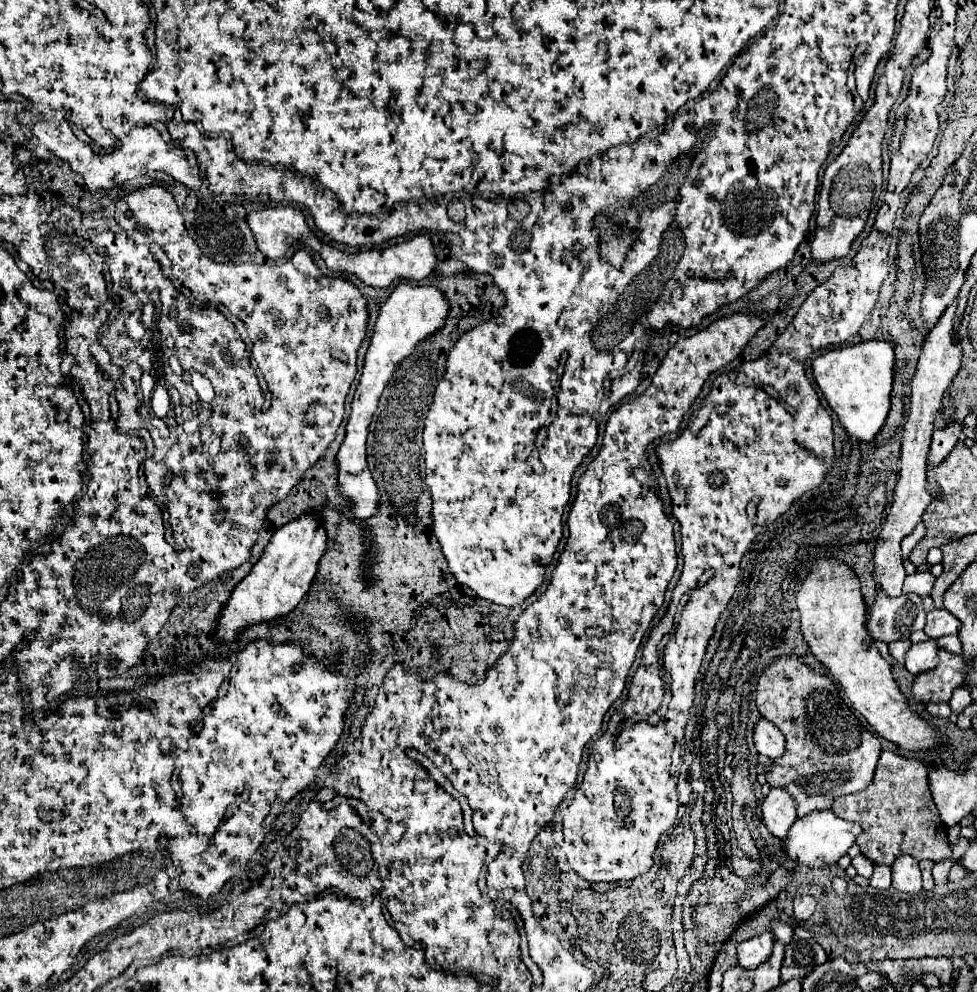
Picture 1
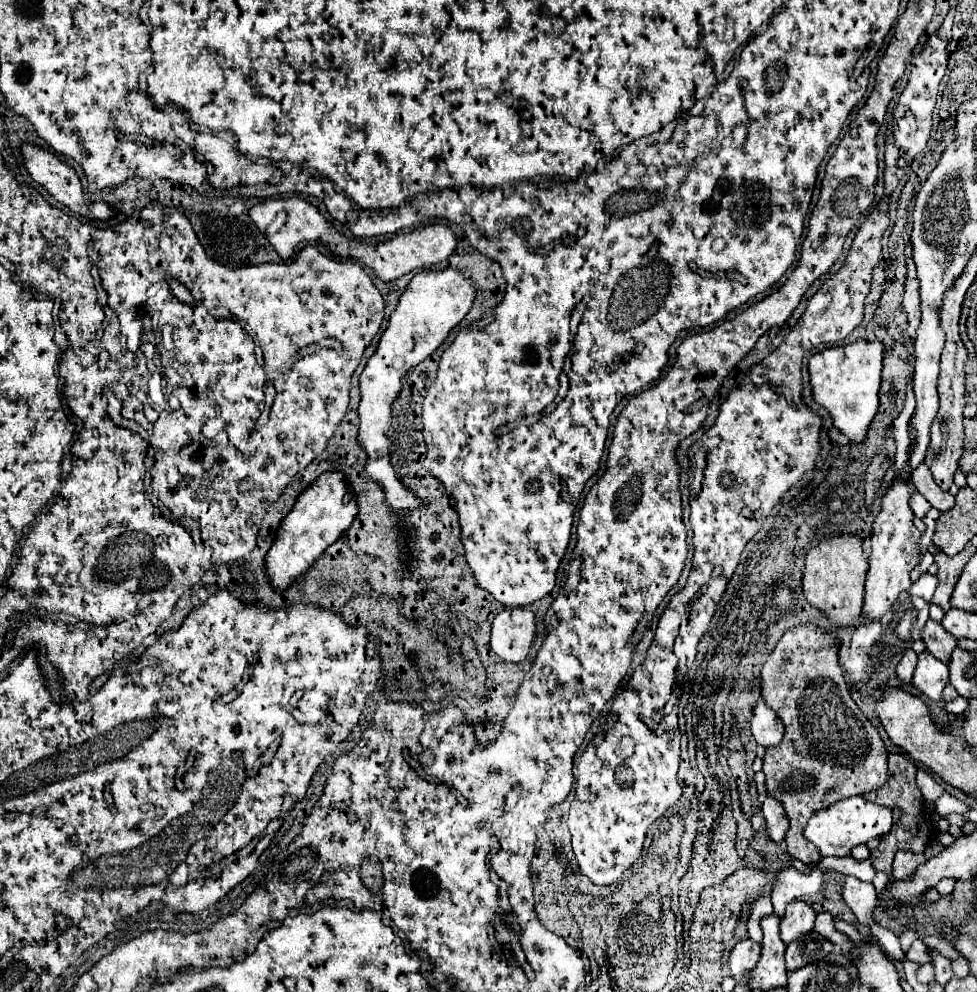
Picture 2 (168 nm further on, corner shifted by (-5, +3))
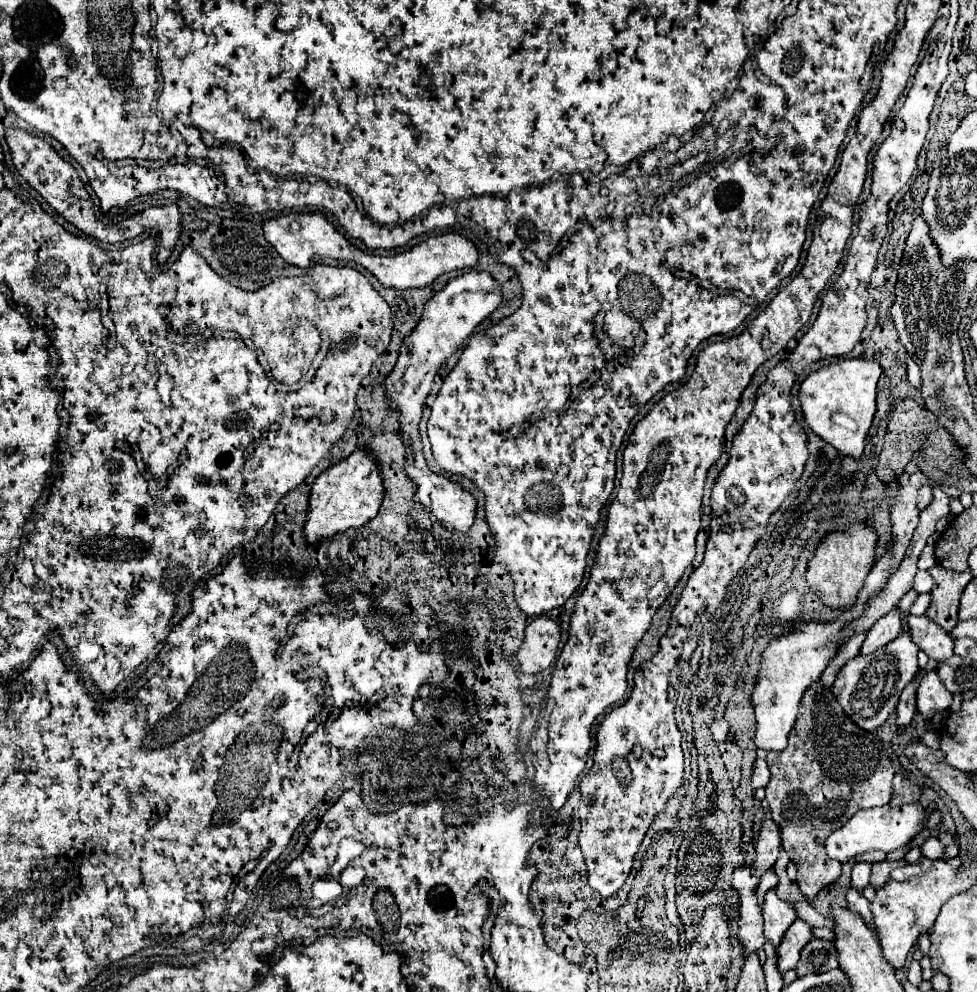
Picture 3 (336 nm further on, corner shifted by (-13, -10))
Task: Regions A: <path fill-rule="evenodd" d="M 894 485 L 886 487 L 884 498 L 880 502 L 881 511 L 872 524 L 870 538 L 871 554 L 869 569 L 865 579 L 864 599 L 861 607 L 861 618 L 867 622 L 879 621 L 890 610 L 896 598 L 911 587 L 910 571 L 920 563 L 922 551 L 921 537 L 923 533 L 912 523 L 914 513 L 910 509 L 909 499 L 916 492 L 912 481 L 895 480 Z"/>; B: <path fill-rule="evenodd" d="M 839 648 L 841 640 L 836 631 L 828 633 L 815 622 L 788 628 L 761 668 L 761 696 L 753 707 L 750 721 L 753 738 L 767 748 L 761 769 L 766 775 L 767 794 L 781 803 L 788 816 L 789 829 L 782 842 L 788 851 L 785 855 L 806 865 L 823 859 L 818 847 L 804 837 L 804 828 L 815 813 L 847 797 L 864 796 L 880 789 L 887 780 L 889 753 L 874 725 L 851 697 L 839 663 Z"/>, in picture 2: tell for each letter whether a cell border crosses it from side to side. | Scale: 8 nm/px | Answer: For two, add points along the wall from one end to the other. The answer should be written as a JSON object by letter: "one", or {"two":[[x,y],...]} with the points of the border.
{"A":"one","B":{"two":[[761,695],[781,720],[784,728],[779,742],[774,746],[766,747]]}}

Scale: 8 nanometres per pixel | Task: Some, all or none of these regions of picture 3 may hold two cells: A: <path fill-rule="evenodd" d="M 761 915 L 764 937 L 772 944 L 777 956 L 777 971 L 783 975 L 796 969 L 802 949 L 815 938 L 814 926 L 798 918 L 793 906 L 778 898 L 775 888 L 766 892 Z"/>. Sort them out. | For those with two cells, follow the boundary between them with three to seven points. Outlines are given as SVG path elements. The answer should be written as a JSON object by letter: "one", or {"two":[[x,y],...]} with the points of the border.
{"A":{"two":[[797,917],[783,933],[783,937],[776,949],[776,955]]}}

